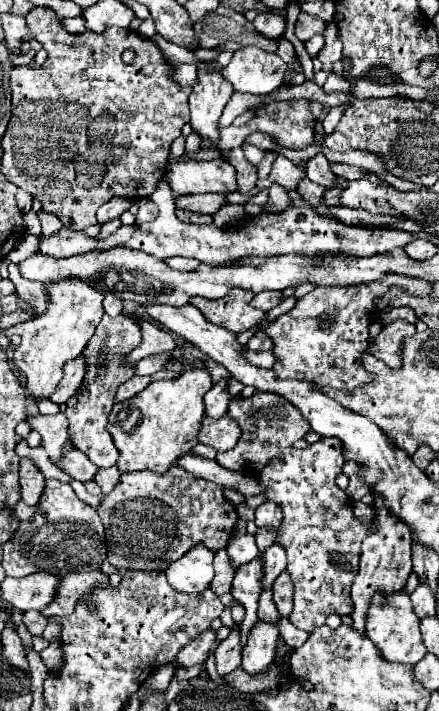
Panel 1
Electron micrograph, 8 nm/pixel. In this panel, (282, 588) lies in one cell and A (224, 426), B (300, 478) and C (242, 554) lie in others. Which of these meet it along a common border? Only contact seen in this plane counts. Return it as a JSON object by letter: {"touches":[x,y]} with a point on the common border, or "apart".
{"A":"apart","B":{"touches":[292,592]},"C":"apart"}

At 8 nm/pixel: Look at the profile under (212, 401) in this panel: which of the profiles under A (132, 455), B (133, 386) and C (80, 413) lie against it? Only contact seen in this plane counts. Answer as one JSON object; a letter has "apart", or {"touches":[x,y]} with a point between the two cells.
{"A":{"touches":[203,399]},"B":"apart","C":"apart"}

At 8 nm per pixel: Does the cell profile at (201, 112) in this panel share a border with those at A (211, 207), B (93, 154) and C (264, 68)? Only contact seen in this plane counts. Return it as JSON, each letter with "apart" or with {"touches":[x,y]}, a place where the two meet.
{"A":"apart","B":{"touches":[188,104]},"C":{"touches":[227,80]}}

